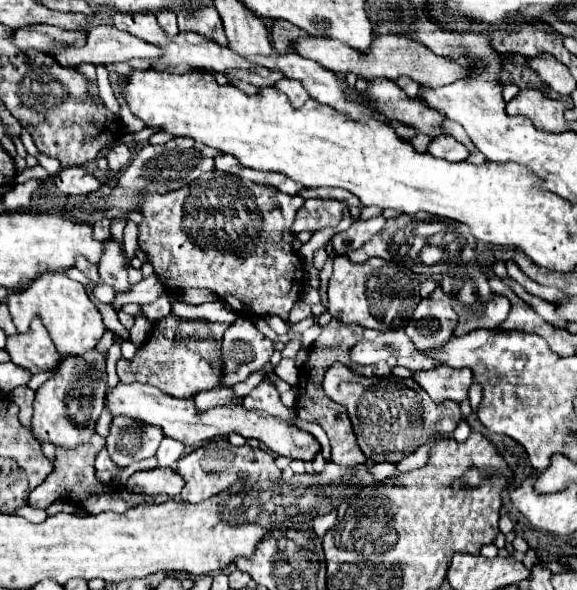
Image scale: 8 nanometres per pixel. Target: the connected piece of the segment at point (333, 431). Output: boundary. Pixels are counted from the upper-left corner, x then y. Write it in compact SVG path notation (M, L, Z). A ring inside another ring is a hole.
M332 320L328 326L322 326L322 334L326 340L322 340L322 344L314 344L310 348L308 360L306 364L300 368L300 396L298 396L298 404L296 404L296 418L304 420L304 422L316 422L324 428L324 432L330 438L330 446L332 446L332 460L336 464L342 466L354 466L358 462L366 462L366 456L362 454L362 450L356 444L356 436L352 430L352 422L348 418L348 412L342 404L336 404L334 400L326 398L322 392L322 378L324 372L338 362L338 358L350 358L350 350L356 346L356 342L362 340L364 330L360 326L354 324L342 324L338 320ZM334 338L342 338L342 340L334 340Z

